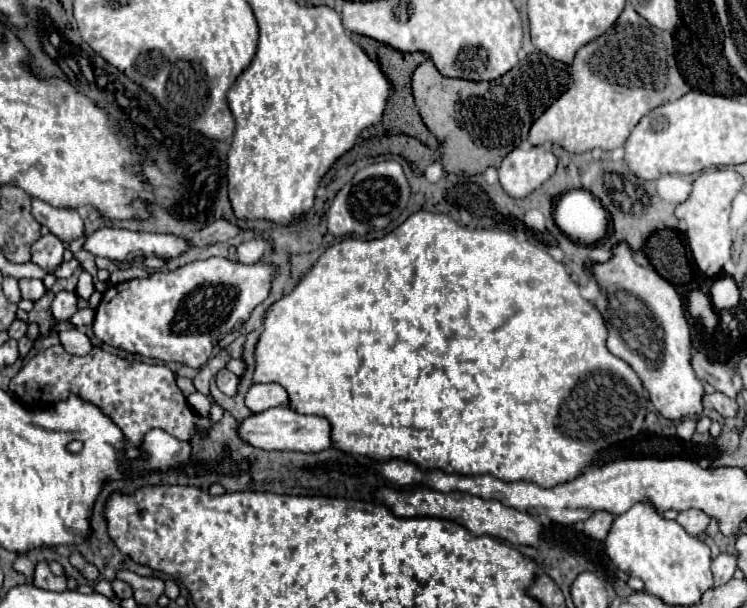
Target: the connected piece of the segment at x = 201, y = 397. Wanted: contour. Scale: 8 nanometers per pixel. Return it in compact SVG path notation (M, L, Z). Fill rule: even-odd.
M193 392L187 396L187 402L193 406L193 410L199 414L199 416L209 416L209 398L201 392Z

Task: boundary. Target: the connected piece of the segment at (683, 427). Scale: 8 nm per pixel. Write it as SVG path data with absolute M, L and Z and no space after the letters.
M685 418L677 424L677 436L683 438L683 440L691 440L693 432L695 432L695 426L697 426L697 420L695 418Z

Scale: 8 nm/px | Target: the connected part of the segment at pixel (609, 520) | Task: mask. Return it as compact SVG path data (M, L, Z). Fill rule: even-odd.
M593 512L585 522L583 522L583 532L595 540L603 540L613 524L613 514L611 512Z

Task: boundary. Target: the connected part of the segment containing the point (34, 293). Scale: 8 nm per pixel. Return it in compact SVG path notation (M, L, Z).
M19 280L19 288L21 288L21 296L33 302L37 302L45 294L43 280Z

